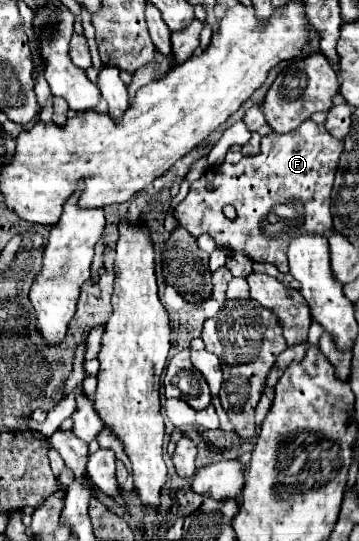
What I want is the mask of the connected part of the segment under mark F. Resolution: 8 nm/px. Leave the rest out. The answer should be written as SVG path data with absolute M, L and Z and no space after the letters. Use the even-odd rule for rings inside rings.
M309 119L289 133L273 131L261 139L261 151L257 155L243 157L235 165L221 163L209 167L209 171L191 185L187 197L173 209L173 215L179 221L179 225L187 229L191 235L197 237L207 233L215 239L217 245L231 251L243 251L251 261L265 261L279 267L281 273L287 273L289 271L287 249L295 235L301 233L327 235L333 229L331 189L333 189L333 177L337 171L341 151L343 151L343 141L333 139L323 125L317 125ZM205 183L213 183L213 189L207 189ZM225 203L231 203L237 209L235 219L227 219L223 215ZM277 211L291 211L289 219L283 219Z

